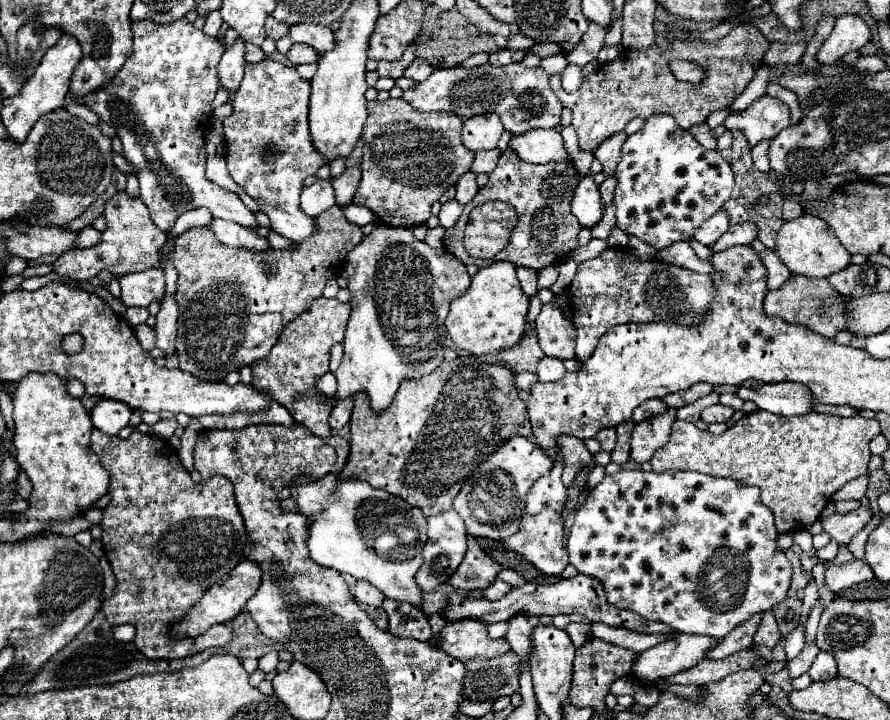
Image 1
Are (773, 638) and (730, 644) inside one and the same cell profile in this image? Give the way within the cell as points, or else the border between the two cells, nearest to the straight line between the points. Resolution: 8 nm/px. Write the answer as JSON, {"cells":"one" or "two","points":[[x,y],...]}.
{"cells":"two","points":[[753,647],[752,638],[755,636],[757,627],[760,623],[760,618],[763,618],[763,614]]}

